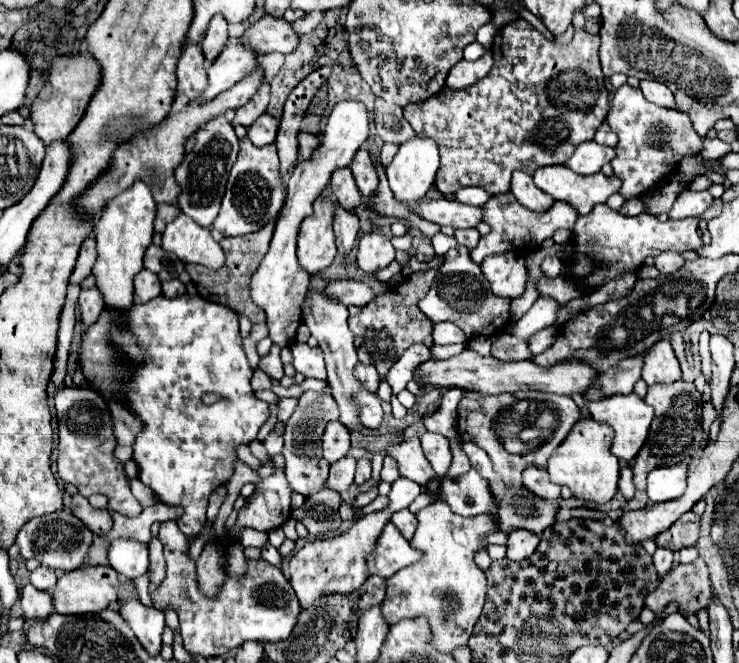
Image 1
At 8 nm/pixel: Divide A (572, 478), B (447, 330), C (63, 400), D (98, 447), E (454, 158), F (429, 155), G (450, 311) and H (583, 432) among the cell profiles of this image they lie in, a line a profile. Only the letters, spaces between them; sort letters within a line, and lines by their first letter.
A H
B
C D
E
F
G

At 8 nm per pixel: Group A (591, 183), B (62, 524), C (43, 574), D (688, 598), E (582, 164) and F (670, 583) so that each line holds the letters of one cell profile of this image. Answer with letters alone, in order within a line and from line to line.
A
B
C
D F
E

